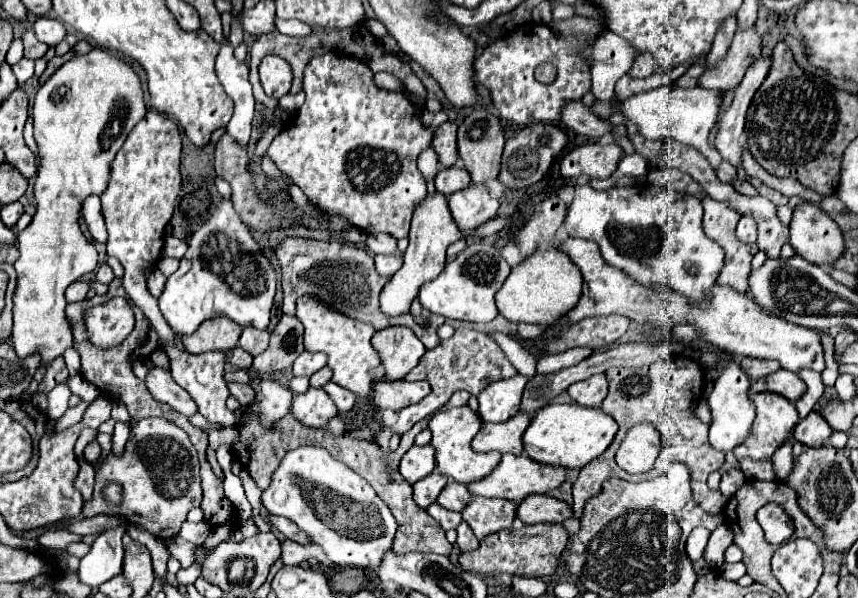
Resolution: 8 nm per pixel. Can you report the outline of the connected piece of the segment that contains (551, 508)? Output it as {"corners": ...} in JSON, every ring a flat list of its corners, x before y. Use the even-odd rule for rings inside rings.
{"corners":[[534,494,534,496,526,496,518,504,516,516,524,524,542,524,542,522,562,524,566,518,572,516,572,508,566,502,556,500,552,496]]}

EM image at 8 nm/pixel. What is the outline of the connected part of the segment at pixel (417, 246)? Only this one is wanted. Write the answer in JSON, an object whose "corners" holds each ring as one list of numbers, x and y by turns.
{"corners":[[438,192,434,196,428,196,414,212,412,228,410,228,410,244,408,244,408,250,404,252,404,264,388,280,388,284,380,292,380,310,382,310,382,314,388,316,388,318,408,314,410,304,418,294,418,288,424,282,434,280,442,272,442,268,446,264,448,244,454,242,454,240,460,240,460,238,464,238,464,234,454,224,452,216,450,216,450,210,448,210,448,204,446,204,446,198]]}

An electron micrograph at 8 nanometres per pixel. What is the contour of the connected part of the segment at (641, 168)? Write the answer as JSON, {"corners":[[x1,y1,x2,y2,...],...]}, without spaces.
{"corners":[[632,154,628,158,630,158,630,164,622,164,622,160,620,160,618,174,622,174,622,176,646,176,648,174,648,164,646,164,646,160,642,160,642,156]]}

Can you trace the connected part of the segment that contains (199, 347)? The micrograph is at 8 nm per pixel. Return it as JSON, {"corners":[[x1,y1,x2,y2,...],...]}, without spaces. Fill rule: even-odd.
{"corners":[[210,318,206,320,194,334,182,338,184,348,190,354,202,354,208,350,234,350,238,346,238,338,242,334,242,326,230,318]]}

